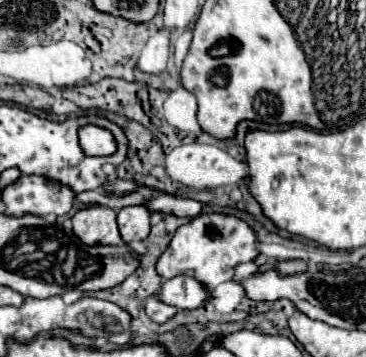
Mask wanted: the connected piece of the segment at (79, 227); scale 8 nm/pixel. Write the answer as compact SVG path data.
M91 205L73 215L73 231L85 245L119 245L117 213L109 207Z

